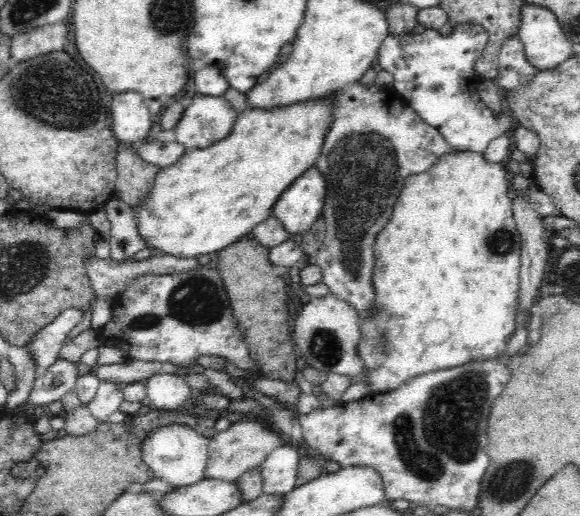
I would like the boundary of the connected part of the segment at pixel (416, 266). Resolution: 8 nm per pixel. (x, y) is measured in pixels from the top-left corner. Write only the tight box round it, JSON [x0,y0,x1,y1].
[357,150,521,392]

